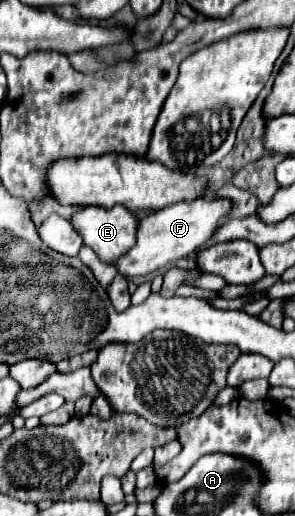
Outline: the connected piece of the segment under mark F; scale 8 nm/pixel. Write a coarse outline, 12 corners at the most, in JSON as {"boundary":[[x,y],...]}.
{"boundary":[[197,198],[141,216],[113,262],[143,278],[195,252],[231,202]]}

